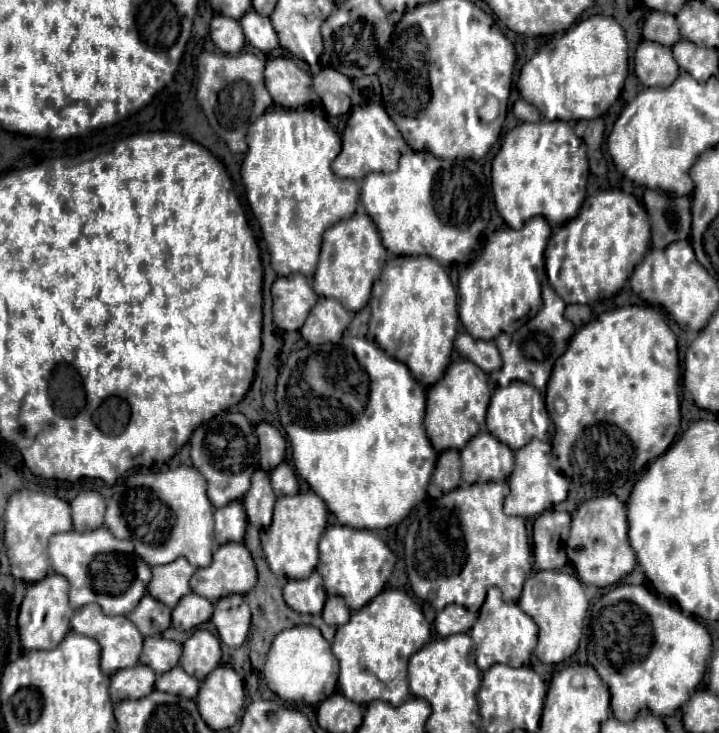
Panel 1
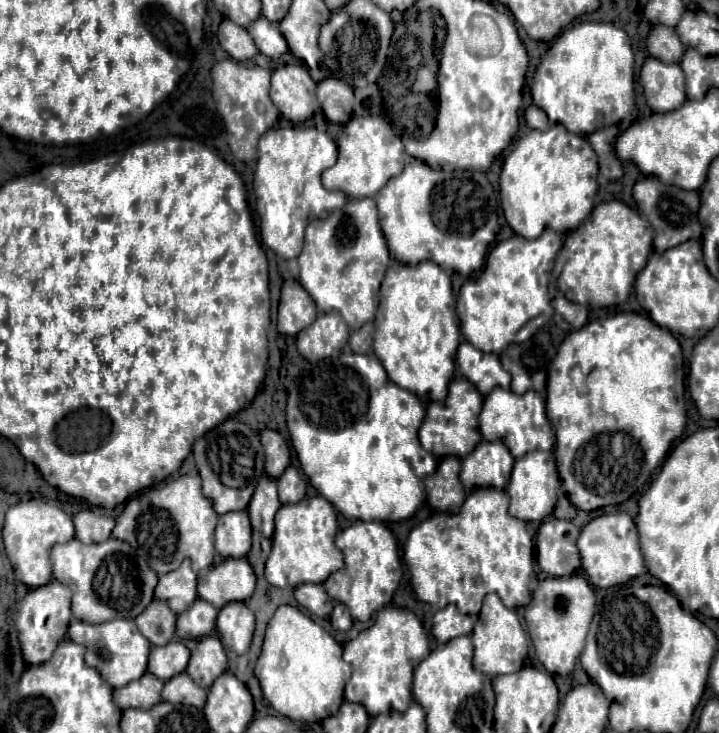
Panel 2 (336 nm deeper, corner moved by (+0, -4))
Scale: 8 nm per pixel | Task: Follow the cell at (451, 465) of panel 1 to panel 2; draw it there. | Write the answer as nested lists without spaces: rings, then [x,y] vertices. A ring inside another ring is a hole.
[[[442,458],[438,470],[428,476],[426,494],[428,504],[436,512],[456,514],[464,502],[464,488],[460,482],[460,458]]]

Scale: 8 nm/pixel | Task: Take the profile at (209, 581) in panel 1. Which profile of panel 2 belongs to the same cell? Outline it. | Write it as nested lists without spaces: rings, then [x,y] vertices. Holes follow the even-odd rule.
[[[228,558],[198,578],[198,596],[220,610],[234,600],[248,600],[254,594],[256,576],[246,558]]]

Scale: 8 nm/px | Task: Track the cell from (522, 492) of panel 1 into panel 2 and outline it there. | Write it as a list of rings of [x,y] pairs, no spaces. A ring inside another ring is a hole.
[[[528,452],[524,458],[516,460],[516,466],[512,470],[510,484],[506,488],[510,496],[510,514],[520,520],[544,520],[552,514],[560,492],[558,472],[556,472],[556,460],[554,452]]]

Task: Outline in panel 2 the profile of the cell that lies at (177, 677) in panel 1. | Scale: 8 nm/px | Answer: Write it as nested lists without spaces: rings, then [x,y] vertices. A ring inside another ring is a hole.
[[[184,672],[178,674],[176,678],[170,678],[164,684],[162,700],[172,704],[188,704],[202,708],[206,702],[206,690],[202,686],[196,686],[196,682],[192,682],[192,678],[188,678],[188,674]]]

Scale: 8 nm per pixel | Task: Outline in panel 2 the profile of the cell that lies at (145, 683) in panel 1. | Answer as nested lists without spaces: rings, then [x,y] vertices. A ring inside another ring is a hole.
[[[146,672],[140,680],[130,682],[128,686],[114,690],[114,702],[126,710],[126,708],[140,708],[150,710],[154,704],[160,702],[160,692],[164,688],[164,682],[158,680],[154,674]]]

